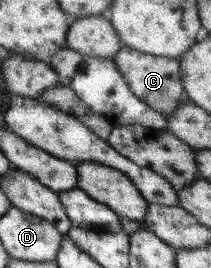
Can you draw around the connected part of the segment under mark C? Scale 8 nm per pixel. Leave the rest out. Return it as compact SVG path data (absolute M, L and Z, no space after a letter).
M122 45L112 58L114 66L124 78L128 90L134 97L145 103L147 107L157 111L160 115L172 115L183 103L188 103L189 98L184 92L179 74L179 60L166 57L155 57L139 53L139 51L126 48Z

